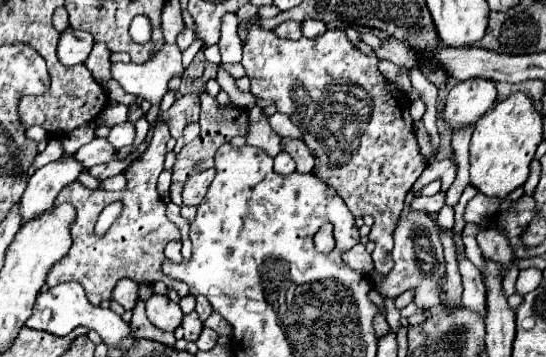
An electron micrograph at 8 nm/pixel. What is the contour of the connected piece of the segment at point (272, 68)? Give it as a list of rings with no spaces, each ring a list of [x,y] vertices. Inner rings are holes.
[[[253,16],[251,20],[247,20],[247,38],[243,42],[241,64],[251,80],[251,94],[261,100],[273,102],[277,110],[287,114],[291,122],[301,130],[303,140],[311,148],[311,154],[315,158],[313,174],[335,188],[335,192],[345,200],[351,214],[371,214],[375,218],[375,224],[369,232],[369,240],[377,244],[373,250],[373,262],[377,272],[389,274],[393,264],[393,230],[403,210],[403,198],[427,166],[413,132],[407,94],[399,92],[393,84],[389,86],[389,82],[377,68],[377,58],[367,56],[359,48],[355,48],[343,28],[327,30],[317,38],[289,40],[279,38],[273,30],[261,28],[259,18]]]

